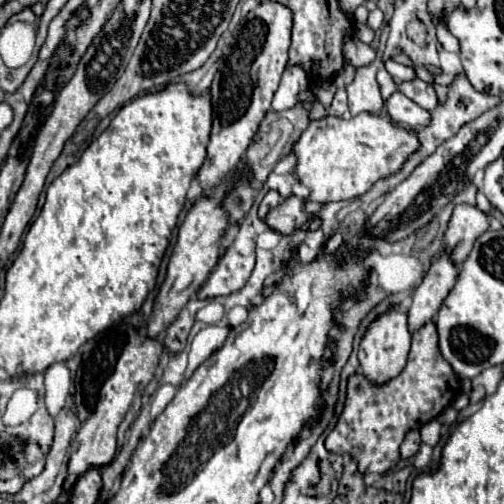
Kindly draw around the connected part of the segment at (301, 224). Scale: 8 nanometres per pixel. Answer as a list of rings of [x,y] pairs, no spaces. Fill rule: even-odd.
[[[291,195],[265,217],[265,223],[271,229],[285,235],[291,235],[295,231],[315,231],[321,227],[321,219],[317,213],[309,213],[305,205],[307,205],[305,197]]]

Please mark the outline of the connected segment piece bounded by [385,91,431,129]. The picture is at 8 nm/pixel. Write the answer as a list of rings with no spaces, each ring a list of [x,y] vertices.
[[[395,91],[387,103],[385,103],[387,113],[391,115],[391,119],[395,123],[401,123],[405,127],[425,127],[425,123],[429,123],[429,111],[419,107],[417,103],[413,103],[411,99],[407,99],[403,93]]]

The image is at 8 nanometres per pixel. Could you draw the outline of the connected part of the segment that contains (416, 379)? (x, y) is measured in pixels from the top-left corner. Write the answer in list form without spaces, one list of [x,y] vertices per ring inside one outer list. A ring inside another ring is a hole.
[[[435,321],[419,327],[413,333],[413,345],[405,369],[397,377],[381,385],[369,381],[361,371],[355,371],[349,377],[343,413],[339,415],[335,427],[325,439],[327,451],[335,455],[349,453],[357,461],[363,475],[387,473],[397,467],[399,445],[403,437],[409,431],[429,423],[431,419],[437,419],[443,409],[447,409],[461,393],[461,377],[441,355],[437,339],[439,335]]]

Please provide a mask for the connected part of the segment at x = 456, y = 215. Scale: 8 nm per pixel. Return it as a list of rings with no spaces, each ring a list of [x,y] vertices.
[[[465,203],[455,205],[443,243],[451,251],[451,257],[457,265],[461,265],[467,259],[475,239],[489,229],[491,221],[493,221],[493,215],[481,211],[475,205],[465,205]]]

